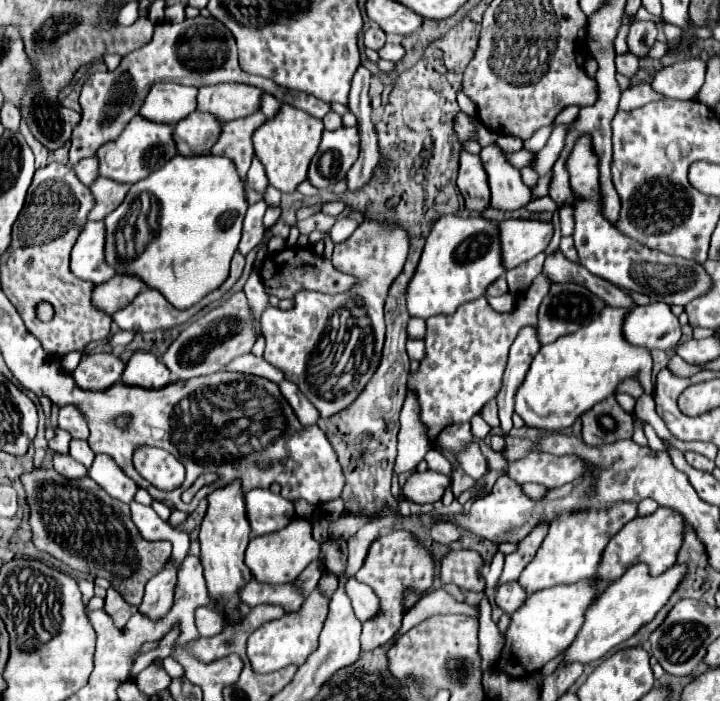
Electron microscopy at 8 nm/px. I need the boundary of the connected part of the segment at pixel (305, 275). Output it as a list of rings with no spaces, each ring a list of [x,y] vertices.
[[[284,249],[280,253],[268,255],[262,265],[262,281],[264,281],[268,295],[288,297],[288,299],[294,297],[302,289],[338,295],[338,293],[350,291],[358,283],[358,279],[354,275],[338,273],[330,261],[326,261],[322,255],[312,253],[312,249]]]

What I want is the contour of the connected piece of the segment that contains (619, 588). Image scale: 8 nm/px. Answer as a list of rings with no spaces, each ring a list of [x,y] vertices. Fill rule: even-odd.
[[[644,563],[630,567],[620,579],[612,581],[600,593],[596,603],[588,609],[586,621],[584,621],[578,637],[566,649],[564,663],[596,661],[596,659],[604,657],[612,647],[630,639],[640,627],[648,625],[656,617],[656,613],[670,601],[670,597],[680,587],[680,583],[686,579],[686,575],[688,575],[688,567],[684,567],[684,565],[672,565],[668,571],[656,575],[656,577],[652,577],[648,573],[648,565],[644,565]]]

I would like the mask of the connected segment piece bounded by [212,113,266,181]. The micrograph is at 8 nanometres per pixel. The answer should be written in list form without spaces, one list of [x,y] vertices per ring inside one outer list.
[[[250,115],[244,119],[236,119],[232,123],[224,123],[218,143],[212,147],[212,155],[226,155],[234,161],[240,179],[246,179],[246,171],[250,169],[254,147],[252,135],[266,121],[266,115]]]

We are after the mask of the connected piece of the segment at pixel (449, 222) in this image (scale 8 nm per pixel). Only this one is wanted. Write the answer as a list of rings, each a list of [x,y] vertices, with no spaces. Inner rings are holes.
[[[442,215],[426,239],[416,275],[408,285],[408,313],[422,319],[440,313],[452,313],[462,303],[482,297],[486,287],[504,273],[506,267],[500,259],[498,221],[482,215]]]

